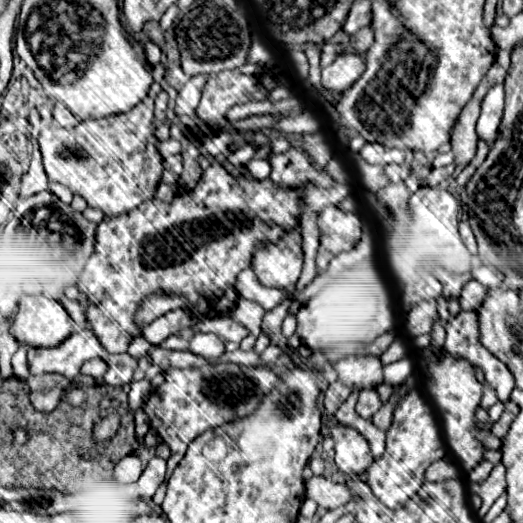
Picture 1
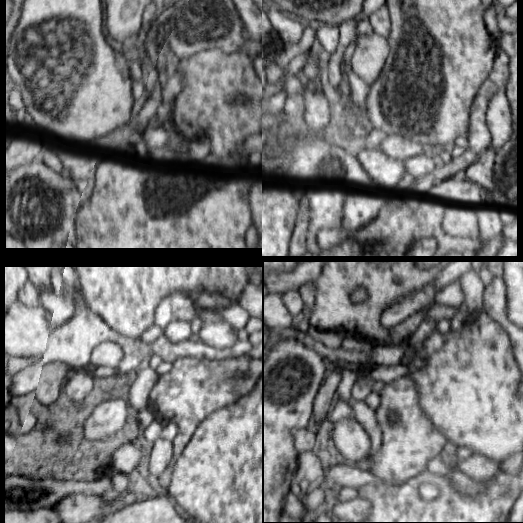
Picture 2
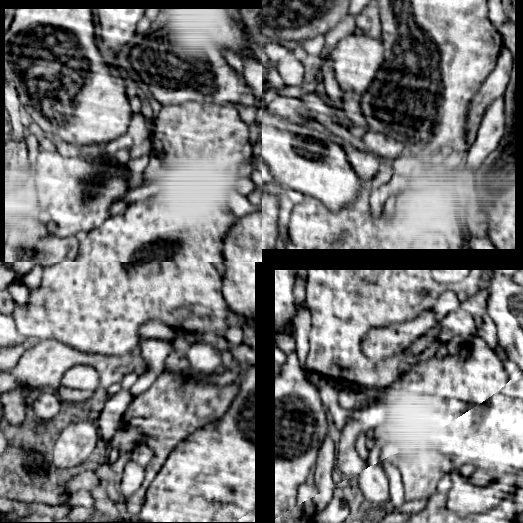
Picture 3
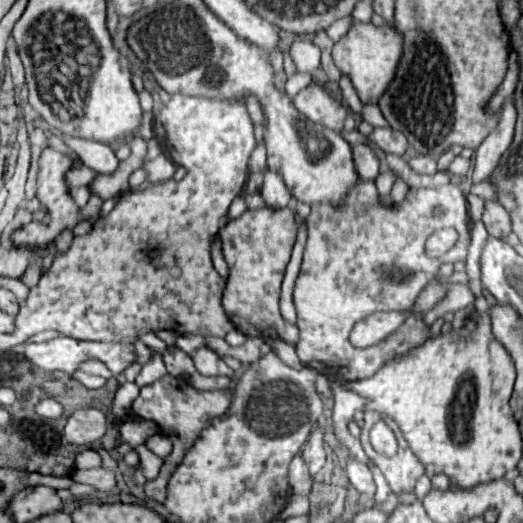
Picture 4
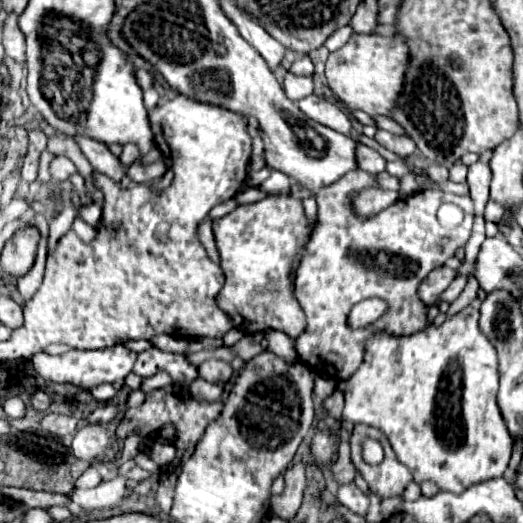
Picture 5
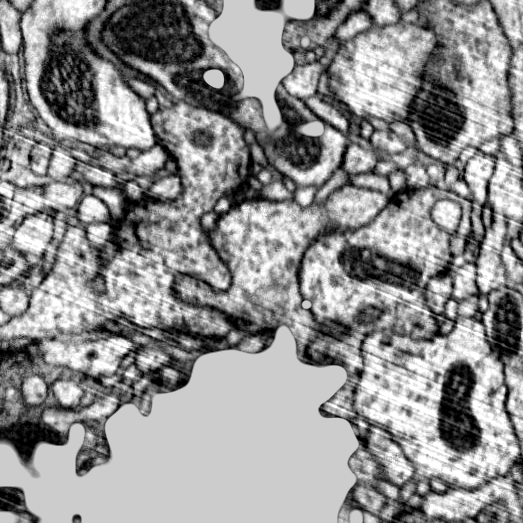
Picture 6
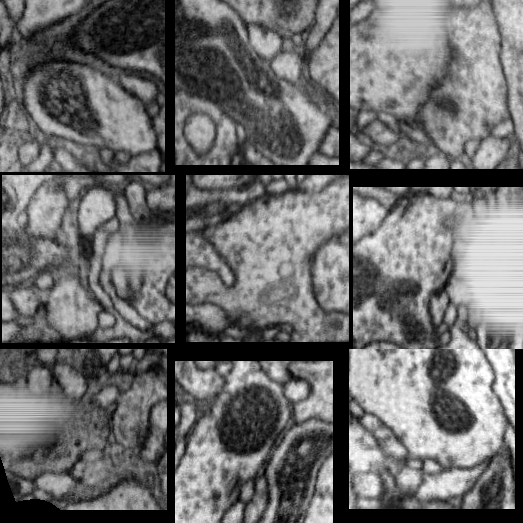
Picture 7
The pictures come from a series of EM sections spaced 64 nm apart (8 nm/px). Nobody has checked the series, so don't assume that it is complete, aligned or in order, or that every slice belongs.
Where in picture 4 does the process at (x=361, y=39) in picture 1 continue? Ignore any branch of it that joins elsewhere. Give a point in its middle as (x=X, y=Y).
(x=384, y=3)

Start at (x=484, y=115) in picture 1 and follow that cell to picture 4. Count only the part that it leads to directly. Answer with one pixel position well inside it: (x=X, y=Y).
(x=493, y=148)

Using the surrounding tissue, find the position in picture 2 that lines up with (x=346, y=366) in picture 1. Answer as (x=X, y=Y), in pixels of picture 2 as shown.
(x=347, y=347)

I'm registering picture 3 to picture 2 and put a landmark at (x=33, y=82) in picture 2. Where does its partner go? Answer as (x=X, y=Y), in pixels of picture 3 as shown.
(x=27, y=82)

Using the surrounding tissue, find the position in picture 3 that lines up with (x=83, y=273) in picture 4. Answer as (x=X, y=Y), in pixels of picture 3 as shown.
(x=77, y=272)

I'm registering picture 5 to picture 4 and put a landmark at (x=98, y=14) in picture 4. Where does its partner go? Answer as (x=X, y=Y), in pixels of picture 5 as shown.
(x=102, y=7)

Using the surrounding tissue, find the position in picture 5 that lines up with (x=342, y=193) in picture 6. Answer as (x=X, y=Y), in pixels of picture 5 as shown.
(x=350, y=190)

